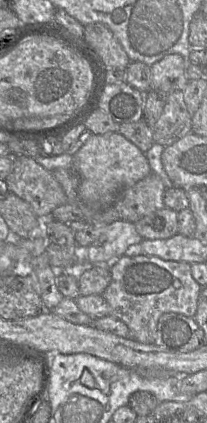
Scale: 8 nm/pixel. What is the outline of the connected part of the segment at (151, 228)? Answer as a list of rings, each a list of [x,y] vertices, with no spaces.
[[[170,208],[157,210],[135,222],[137,232],[143,239],[166,239],[179,234],[178,212]]]

